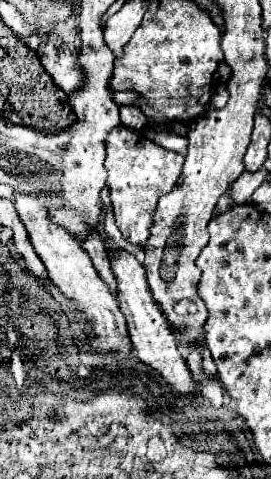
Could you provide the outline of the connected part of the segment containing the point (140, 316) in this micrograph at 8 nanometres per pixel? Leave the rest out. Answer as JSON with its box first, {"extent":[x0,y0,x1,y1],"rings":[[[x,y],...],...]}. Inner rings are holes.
{"extent":[106,234,196,396],"rings":[[[106,234],[106,242],[108,242],[108,258],[110,258],[110,268],[112,268],[112,274],[116,278],[116,284],[118,284],[118,294],[116,294],[116,300],[120,304],[120,310],[122,314],[126,316],[126,324],[128,324],[128,336],[132,340],[132,346],[136,350],[136,356],[152,366],[154,370],[158,370],[162,374],[162,378],[172,386],[172,392],[178,394],[178,396],[188,396],[188,394],[194,394],[196,392],[196,384],[192,380],[192,374],[186,366],[186,360],[180,356],[178,348],[176,348],[176,342],[174,342],[174,334],[170,330],[170,324],[168,320],[164,318],[160,306],[154,302],[152,298],[152,292],[150,292],[150,286],[146,282],[146,270],[144,270],[144,264],[140,264],[136,260],[134,254],[122,250],[108,234]]]}

